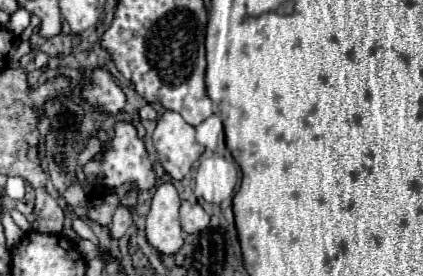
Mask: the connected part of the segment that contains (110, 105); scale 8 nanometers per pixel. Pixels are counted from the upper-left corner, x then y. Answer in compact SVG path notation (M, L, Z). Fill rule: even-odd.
M94 69L92 81L86 83L80 97L90 101L98 111L106 111L106 113L118 113L126 103L122 89L104 69Z

